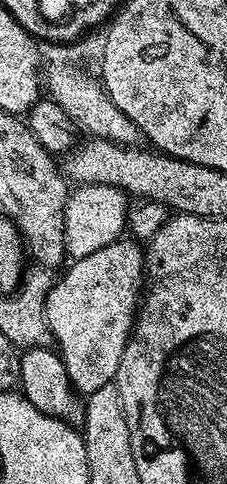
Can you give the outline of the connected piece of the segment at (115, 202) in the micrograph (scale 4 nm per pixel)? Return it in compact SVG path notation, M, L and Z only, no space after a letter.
M80 184L72 187L67 193L63 225L68 257L72 261L89 258L89 254L97 254L97 250L114 244L128 231L129 197L126 192L108 184Z

